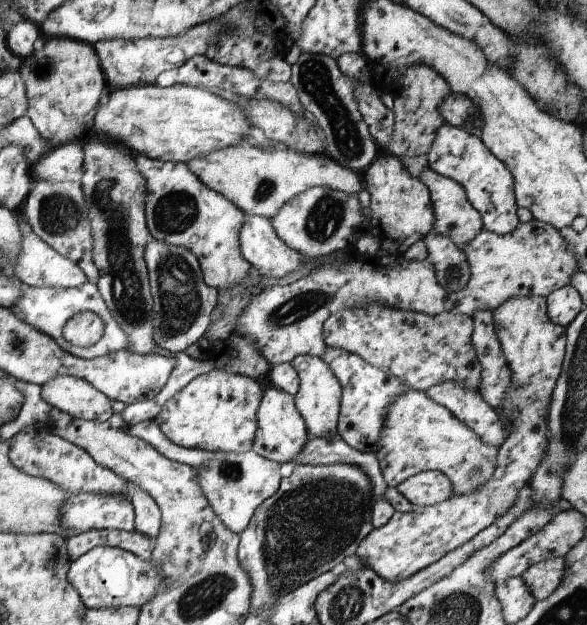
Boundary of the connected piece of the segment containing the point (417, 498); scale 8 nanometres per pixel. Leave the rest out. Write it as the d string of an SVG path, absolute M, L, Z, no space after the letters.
M437 470L412 473L397 489L417 507L434 506L454 495L452 481Z

